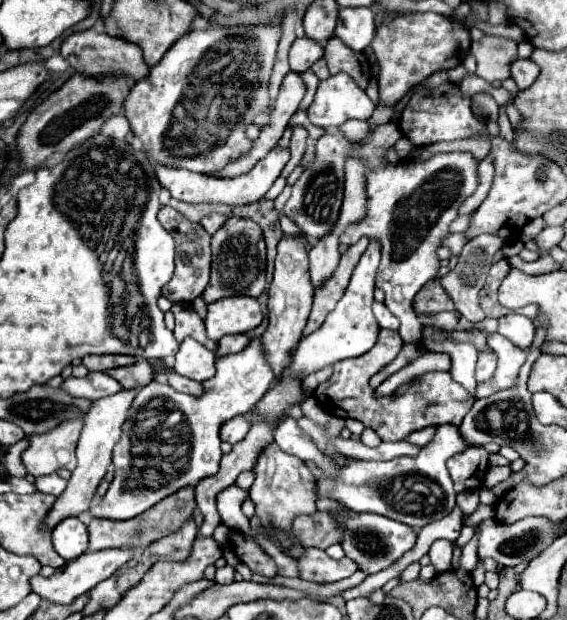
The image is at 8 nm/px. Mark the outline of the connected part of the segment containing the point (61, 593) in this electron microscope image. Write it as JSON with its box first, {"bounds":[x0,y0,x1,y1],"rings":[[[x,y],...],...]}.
{"bounds":[30,548,136,604],"rings":[[[108,548],[108,550],[100,550],[100,552],[82,554],[74,562],[64,564],[64,568],[58,568],[50,578],[32,576],[30,578],[32,592],[36,592],[42,600],[48,600],[54,604],[70,604],[70,602],[74,602],[74,598],[88,594],[88,590],[92,590],[98,582],[110,578],[120,566],[124,566],[134,556],[136,556],[136,550],[130,550],[130,548],[112,548],[112,550]]]}

